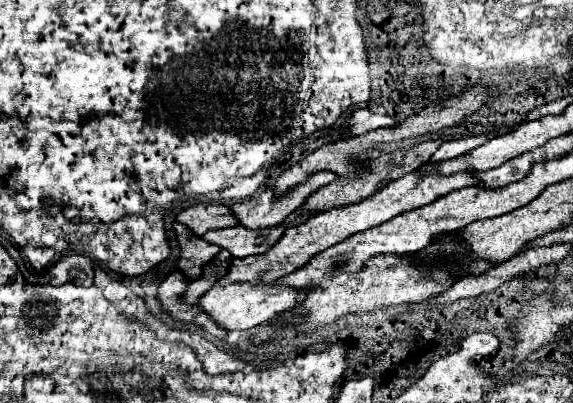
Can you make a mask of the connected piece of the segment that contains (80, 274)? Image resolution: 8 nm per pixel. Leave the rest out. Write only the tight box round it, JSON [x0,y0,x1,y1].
[42,254,94,286]

